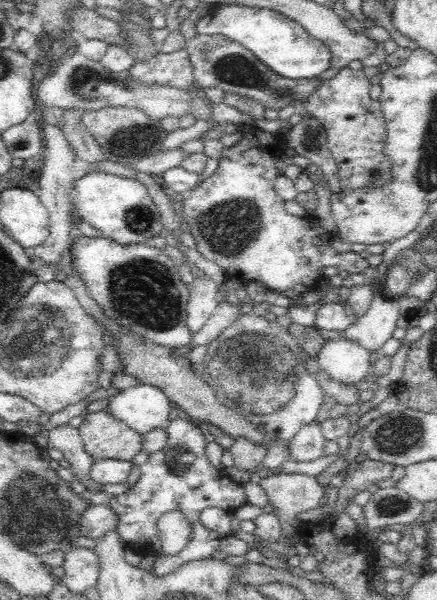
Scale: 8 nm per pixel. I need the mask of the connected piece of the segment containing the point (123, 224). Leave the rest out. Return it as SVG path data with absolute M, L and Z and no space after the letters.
M108 172L87 173L75 181L71 198L74 210L83 220L122 245L147 243L149 237L159 235L163 228L160 210L148 194L147 187L134 178Z

